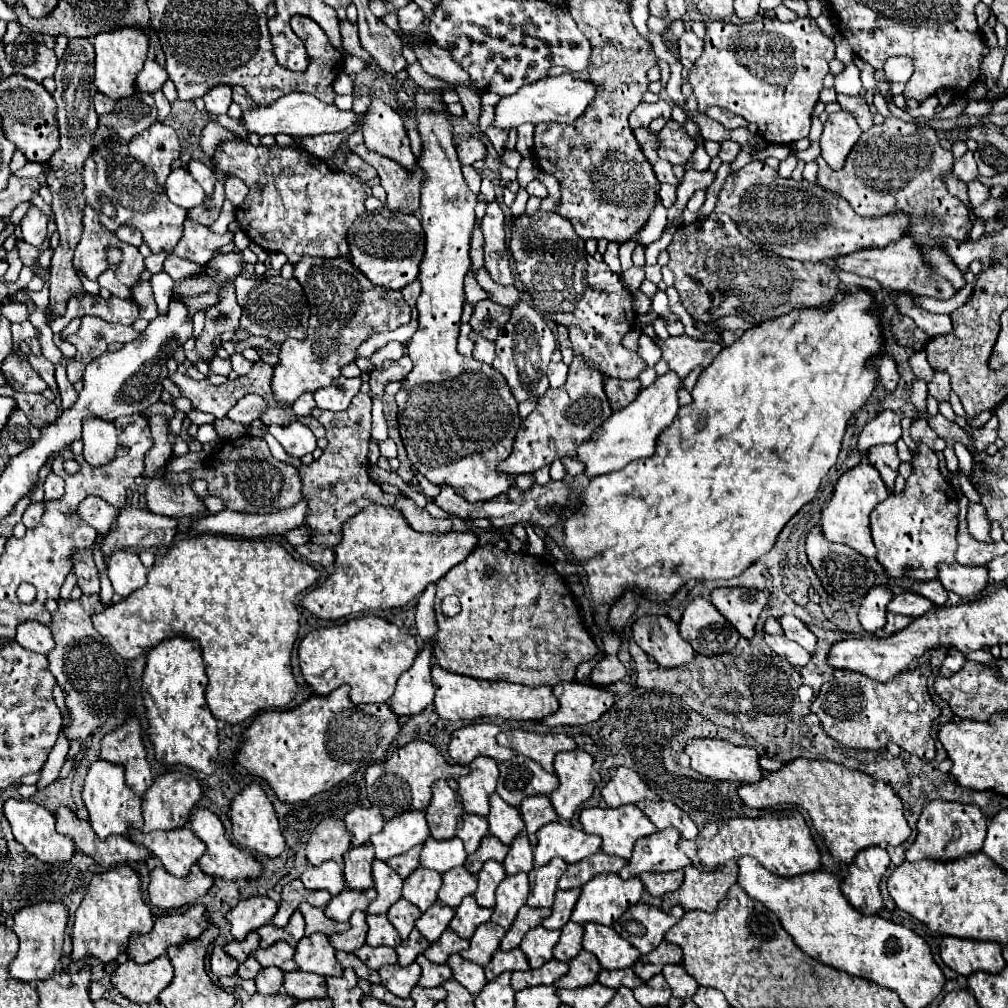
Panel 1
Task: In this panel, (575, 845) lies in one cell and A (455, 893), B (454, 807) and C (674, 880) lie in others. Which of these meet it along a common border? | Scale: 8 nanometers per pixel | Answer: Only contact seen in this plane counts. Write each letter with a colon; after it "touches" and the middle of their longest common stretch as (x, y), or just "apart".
A: apart
B: apart
C: apart

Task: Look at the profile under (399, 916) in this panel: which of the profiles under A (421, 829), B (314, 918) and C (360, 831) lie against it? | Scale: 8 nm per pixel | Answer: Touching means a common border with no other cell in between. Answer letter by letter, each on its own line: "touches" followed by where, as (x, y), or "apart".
A: apart
B: apart
C: apart

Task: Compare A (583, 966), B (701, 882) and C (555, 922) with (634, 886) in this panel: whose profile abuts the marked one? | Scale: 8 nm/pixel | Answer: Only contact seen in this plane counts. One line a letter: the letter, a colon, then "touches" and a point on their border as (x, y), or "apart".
A: apart
B: apart
C: touches (575, 904)

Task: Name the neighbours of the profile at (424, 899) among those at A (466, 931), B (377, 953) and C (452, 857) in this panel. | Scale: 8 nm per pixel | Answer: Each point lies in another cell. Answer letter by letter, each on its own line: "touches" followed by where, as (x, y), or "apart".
A: apart
B: apart
C: touches (431, 869)

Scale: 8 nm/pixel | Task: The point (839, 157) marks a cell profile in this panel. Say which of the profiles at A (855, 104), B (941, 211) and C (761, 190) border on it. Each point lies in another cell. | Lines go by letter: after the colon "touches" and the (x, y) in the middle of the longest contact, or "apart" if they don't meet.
A: touches (854, 118)
B: touches (833, 168)
C: apart

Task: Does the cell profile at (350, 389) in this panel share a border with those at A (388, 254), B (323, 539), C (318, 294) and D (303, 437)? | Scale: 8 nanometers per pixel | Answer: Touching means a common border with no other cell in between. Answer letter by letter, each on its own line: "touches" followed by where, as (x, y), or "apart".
A: apart
B: touches (341, 410)
C: touches (328, 385)
D: apart

